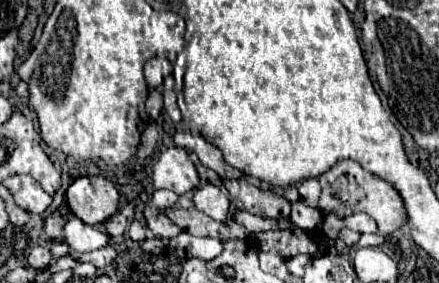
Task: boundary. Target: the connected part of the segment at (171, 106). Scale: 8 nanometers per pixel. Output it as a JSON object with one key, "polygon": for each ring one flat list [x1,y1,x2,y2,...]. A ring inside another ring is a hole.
{"polygon":[[166,79,166,83,164,83,164,109,174,123,182,121,180,109,176,105,176,93,174,93,174,87,172,87,172,79]]}

